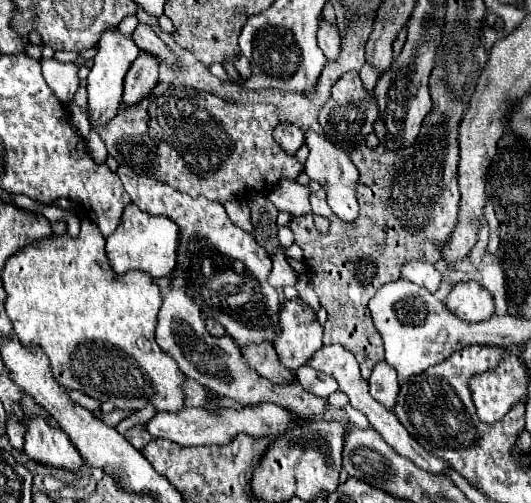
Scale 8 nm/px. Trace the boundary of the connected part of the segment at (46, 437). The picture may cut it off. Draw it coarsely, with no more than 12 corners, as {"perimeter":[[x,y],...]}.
{"perimeter":[[25,420],[29,458],[73,472],[83,458],[59,426]]}

